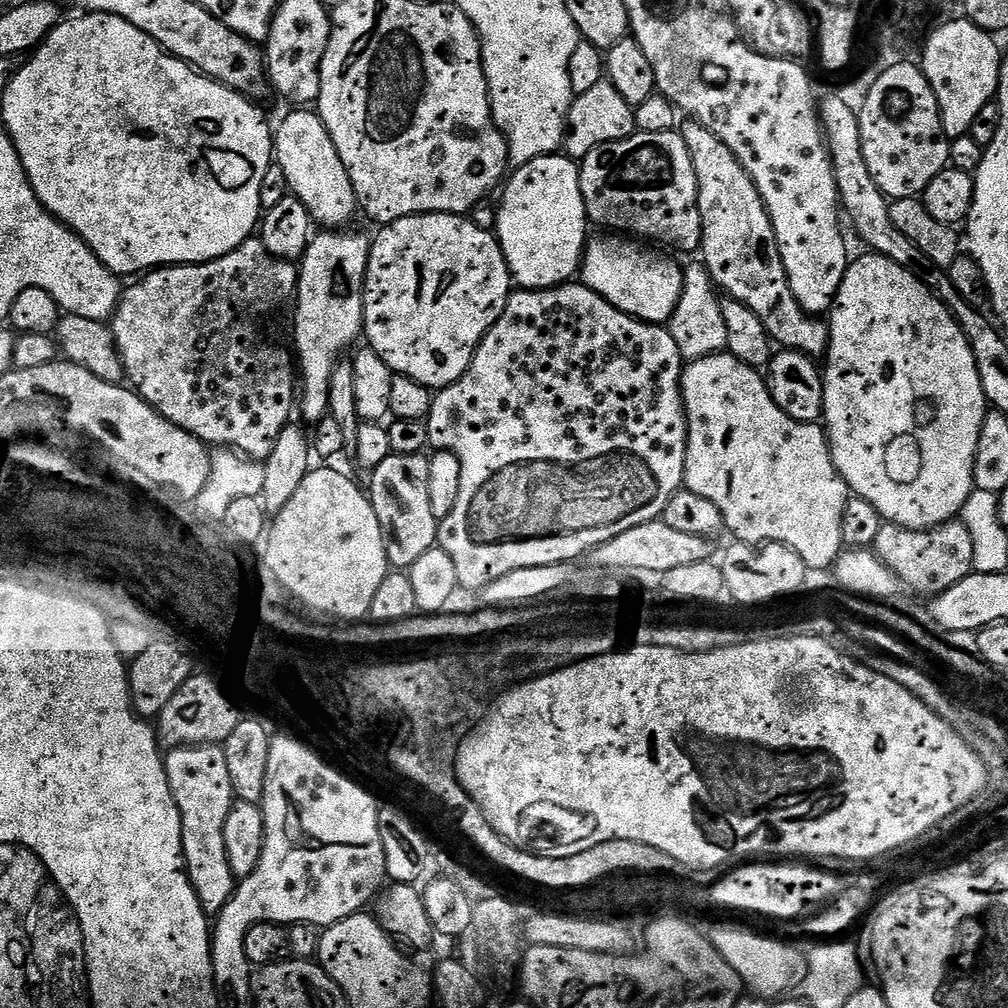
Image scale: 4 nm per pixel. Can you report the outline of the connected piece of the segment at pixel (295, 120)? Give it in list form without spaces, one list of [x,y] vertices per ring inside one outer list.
[[[292,110],[292,113],[274,128],[274,160],[286,173],[288,191],[297,196],[310,210],[313,221],[328,230],[340,230],[352,215],[357,215],[358,205],[350,174],[338,158],[338,150],[320,120],[312,110]]]

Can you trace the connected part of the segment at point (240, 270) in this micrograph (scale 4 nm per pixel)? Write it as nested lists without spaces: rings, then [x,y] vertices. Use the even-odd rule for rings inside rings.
[[[258,238],[242,242],[242,246],[238,246],[230,254],[217,260],[208,260],[205,264],[178,264],[149,271],[143,278],[129,283],[132,284],[129,288],[127,285],[123,289],[120,304],[110,320],[110,327],[116,339],[116,349],[120,351],[120,360],[124,363],[127,383],[140,393],[150,407],[157,408],[167,420],[174,422],[174,426],[194,434],[203,444],[215,446],[220,450],[235,450],[257,462],[267,460],[268,455],[274,450],[274,442],[278,442],[278,434],[282,434],[282,430],[288,427],[293,419],[294,405],[298,400],[298,372],[294,367],[293,349],[283,348],[282,345],[268,340],[268,319],[287,300],[289,303],[295,297],[299,282],[297,265],[291,260],[283,260],[272,254]]]

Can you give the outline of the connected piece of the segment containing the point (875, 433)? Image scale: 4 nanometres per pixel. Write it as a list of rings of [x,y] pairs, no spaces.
[[[863,254],[849,263],[836,303],[827,317],[828,350],[822,360],[824,378],[824,415],[822,427],[830,437],[832,461],[842,478],[848,484],[848,491],[853,496],[866,498],[881,518],[890,524],[897,524],[910,530],[926,530],[956,520],[961,515],[963,506],[970,498],[974,485],[974,454],[978,450],[978,438],[982,434],[982,422],[990,410],[986,394],[982,390],[982,378],[978,378],[978,366],[970,350],[970,342],[960,324],[953,318],[947,306],[924,285],[917,276],[912,276],[902,266],[890,262],[885,256]]]

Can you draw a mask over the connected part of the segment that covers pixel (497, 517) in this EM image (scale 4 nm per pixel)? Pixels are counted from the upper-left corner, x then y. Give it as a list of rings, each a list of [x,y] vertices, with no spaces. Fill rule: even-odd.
[[[583,282],[559,284],[556,288],[520,288],[513,291],[512,295],[508,298],[506,310],[500,315],[498,322],[494,322],[494,326],[485,334],[482,342],[476,348],[476,353],[466,370],[466,374],[462,374],[462,378],[458,382],[454,382],[448,388],[439,389],[433,395],[432,409],[428,411],[426,421],[428,425],[429,445],[441,452],[454,454],[462,462],[462,490],[458,490],[458,503],[455,504],[454,510],[450,510],[448,517],[445,520],[439,521],[438,524],[438,547],[446,554],[450,554],[450,558],[454,562],[454,574],[456,575],[457,585],[461,589],[473,588],[473,590],[479,590],[490,586],[498,578],[502,578],[502,574],[510,574],[510,570],[522,570],[526,566],[550,566],[551,564],[576,562],[576,559],[583,552],[584,555],[591,553],[592,549],[598,545],[610,542],[610,538],[618,538],[618,534],[626,534],[626,530],[634,530],[634,526],[642,526],[651,520],[661,519],[666,510],[666,502],[670,502],[670,498],[674,498],[674,494],[681,491],[684,482],[688,423],[686,422],[684,403],[682,402],[682,390],[680,389],[681,371],[682,361],[680,359],[680,351],[678,350],[678,342],[674,342],[674,338],[668,332],[667,327],[659,324],[648,324],[645,320],[637,320],[635,316],[618,310],[610,302],[603,300],[597,292],[590,290]]]

